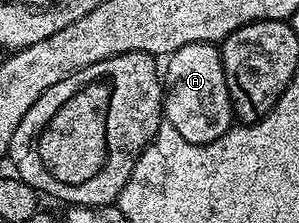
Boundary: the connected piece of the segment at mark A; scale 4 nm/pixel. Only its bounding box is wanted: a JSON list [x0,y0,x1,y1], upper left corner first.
[162,42,234,146]

